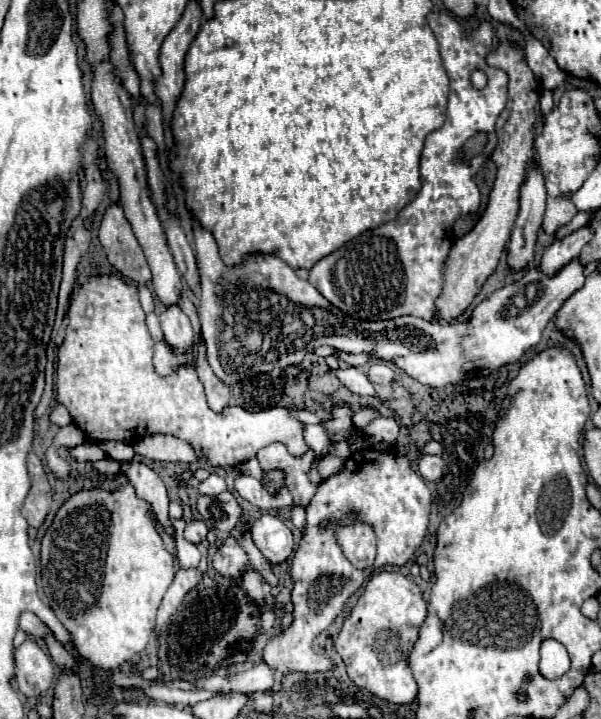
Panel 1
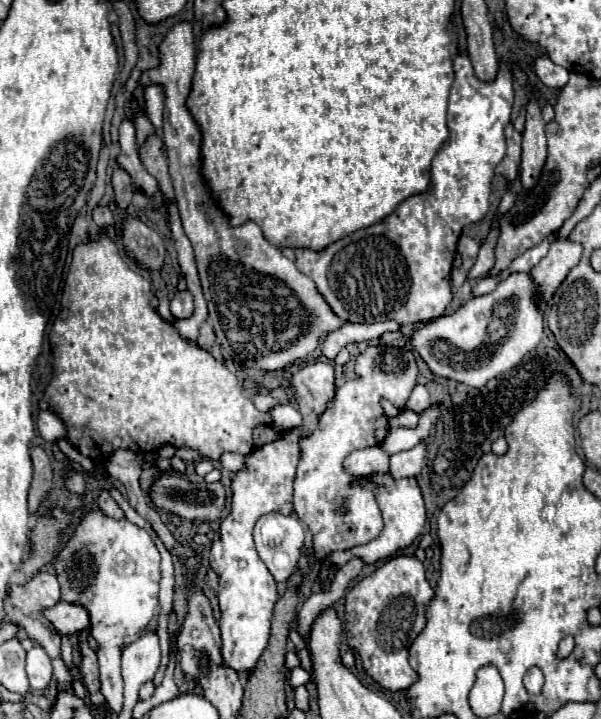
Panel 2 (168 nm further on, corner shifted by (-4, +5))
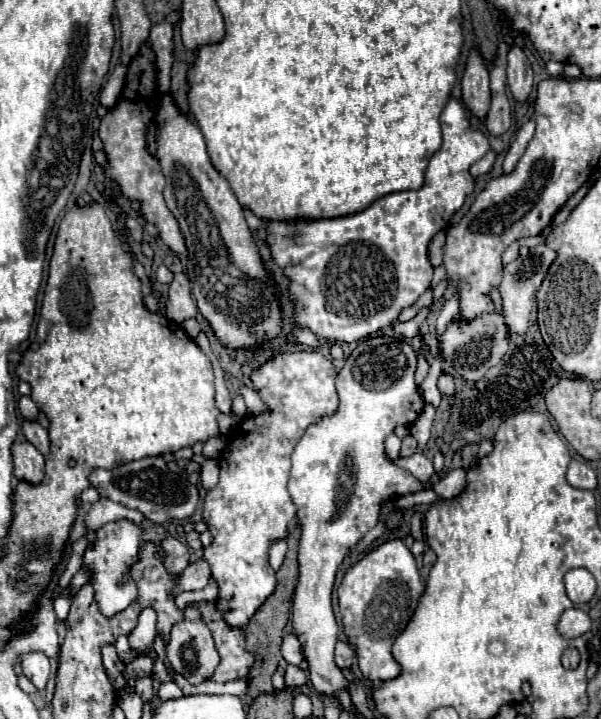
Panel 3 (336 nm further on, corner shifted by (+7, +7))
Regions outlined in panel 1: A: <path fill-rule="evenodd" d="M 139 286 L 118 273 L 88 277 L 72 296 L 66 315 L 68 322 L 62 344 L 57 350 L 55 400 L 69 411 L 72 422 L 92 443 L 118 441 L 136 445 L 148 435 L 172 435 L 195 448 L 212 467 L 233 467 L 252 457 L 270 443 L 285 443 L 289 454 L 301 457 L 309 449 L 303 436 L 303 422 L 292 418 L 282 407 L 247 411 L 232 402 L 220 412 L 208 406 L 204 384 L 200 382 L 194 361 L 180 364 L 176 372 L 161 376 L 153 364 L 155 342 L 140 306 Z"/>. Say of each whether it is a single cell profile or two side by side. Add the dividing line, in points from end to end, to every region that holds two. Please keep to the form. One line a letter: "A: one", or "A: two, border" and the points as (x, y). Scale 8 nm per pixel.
A: one

